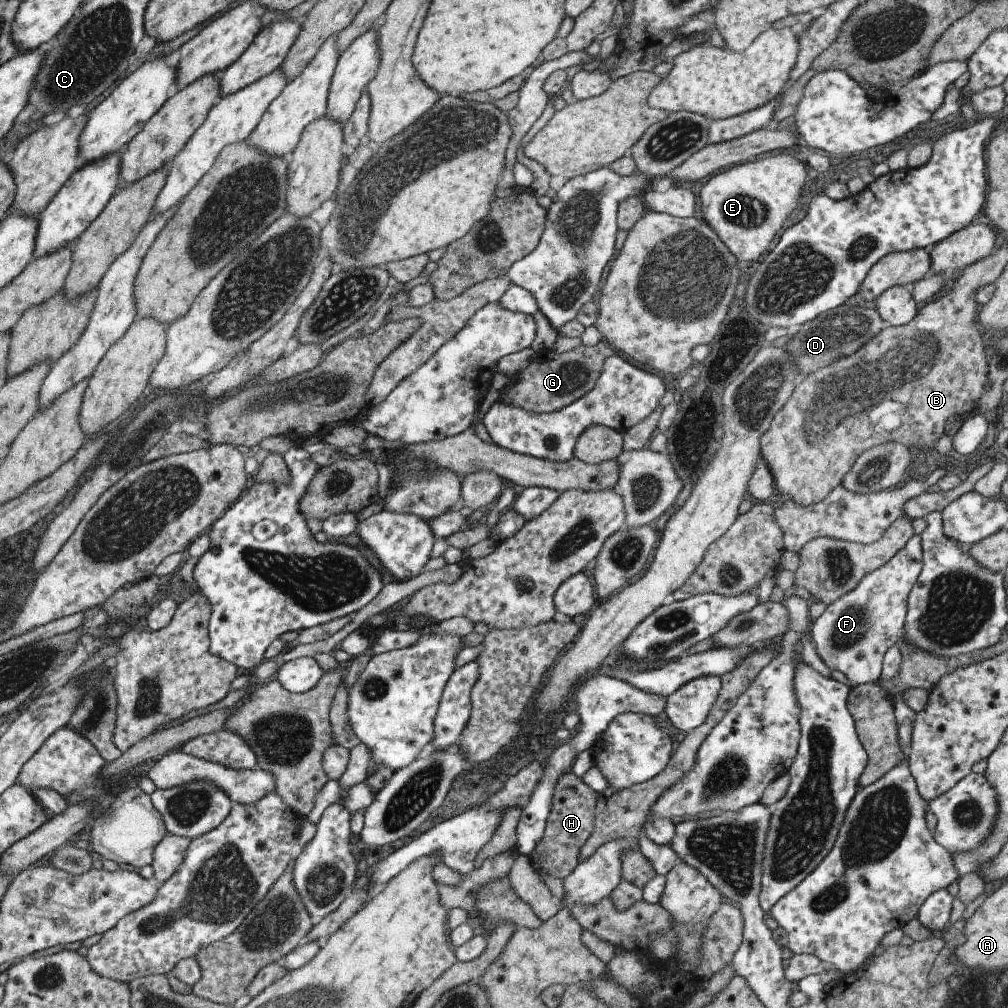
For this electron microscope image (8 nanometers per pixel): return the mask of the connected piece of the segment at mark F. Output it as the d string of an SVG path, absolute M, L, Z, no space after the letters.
M914 535L878 570L866 574L860 584L827 605L826 610L810 624L809 634L822 662L846 675L849 687L879 681L884 654L903 634L908 594L914 588L923 567L920 535Z

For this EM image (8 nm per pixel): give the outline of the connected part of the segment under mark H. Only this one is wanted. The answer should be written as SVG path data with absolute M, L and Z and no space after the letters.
M571 770L558 778L546 830L530 856L534 870L541 877L552 876L563 881L576 868L580 861L581 848L594 830L595 808L600 795L586 786Z

